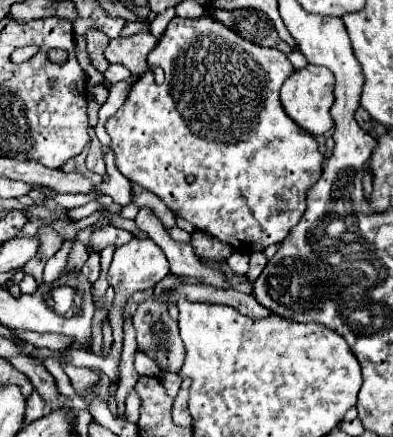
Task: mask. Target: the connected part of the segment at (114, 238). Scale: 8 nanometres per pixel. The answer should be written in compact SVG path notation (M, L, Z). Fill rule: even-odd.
M101 225L101 227L95 227L91 231L91 243L87 245L87 249L91 251L103 251L107 245L113 245L113 247L121 247L123 243L131 241L135 235L131 231L125 231L125 229L119 229L115 225Z

